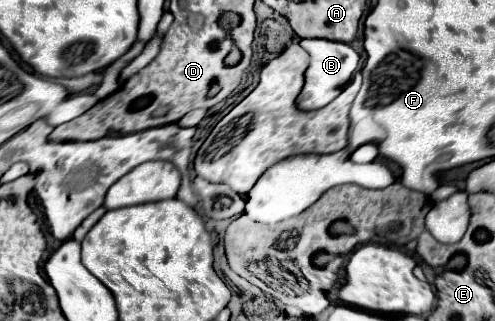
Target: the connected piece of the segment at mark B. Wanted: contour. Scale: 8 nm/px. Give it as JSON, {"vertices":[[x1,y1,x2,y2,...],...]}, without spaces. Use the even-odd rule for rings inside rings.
{"vertices":[[301,39,301,47,309,53,311,63,305,71,305,85,297,97,297,107,303,111,321,109,333,101,343,91,345,83,353,77,355,69,359,67,359,55,351,45,329,39]]}

